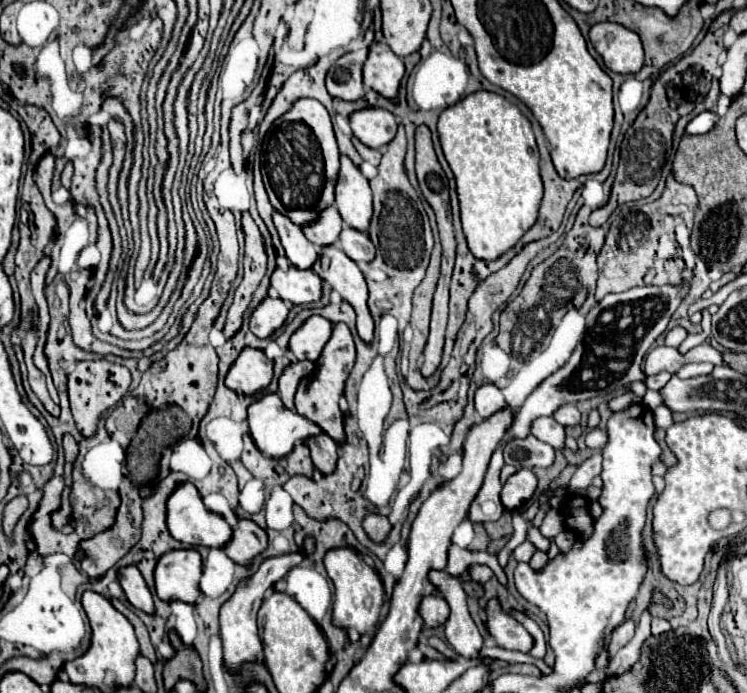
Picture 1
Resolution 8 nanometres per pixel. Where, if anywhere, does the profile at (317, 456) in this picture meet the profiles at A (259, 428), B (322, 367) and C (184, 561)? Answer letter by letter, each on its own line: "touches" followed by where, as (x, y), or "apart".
A: touches (312, 436)
B: touches (330, 437)
C: apart

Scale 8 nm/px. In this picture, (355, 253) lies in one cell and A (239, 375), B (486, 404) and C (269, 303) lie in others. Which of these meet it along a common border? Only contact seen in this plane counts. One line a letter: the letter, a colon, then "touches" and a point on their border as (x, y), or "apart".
A: apart
B: apart
C: apart

